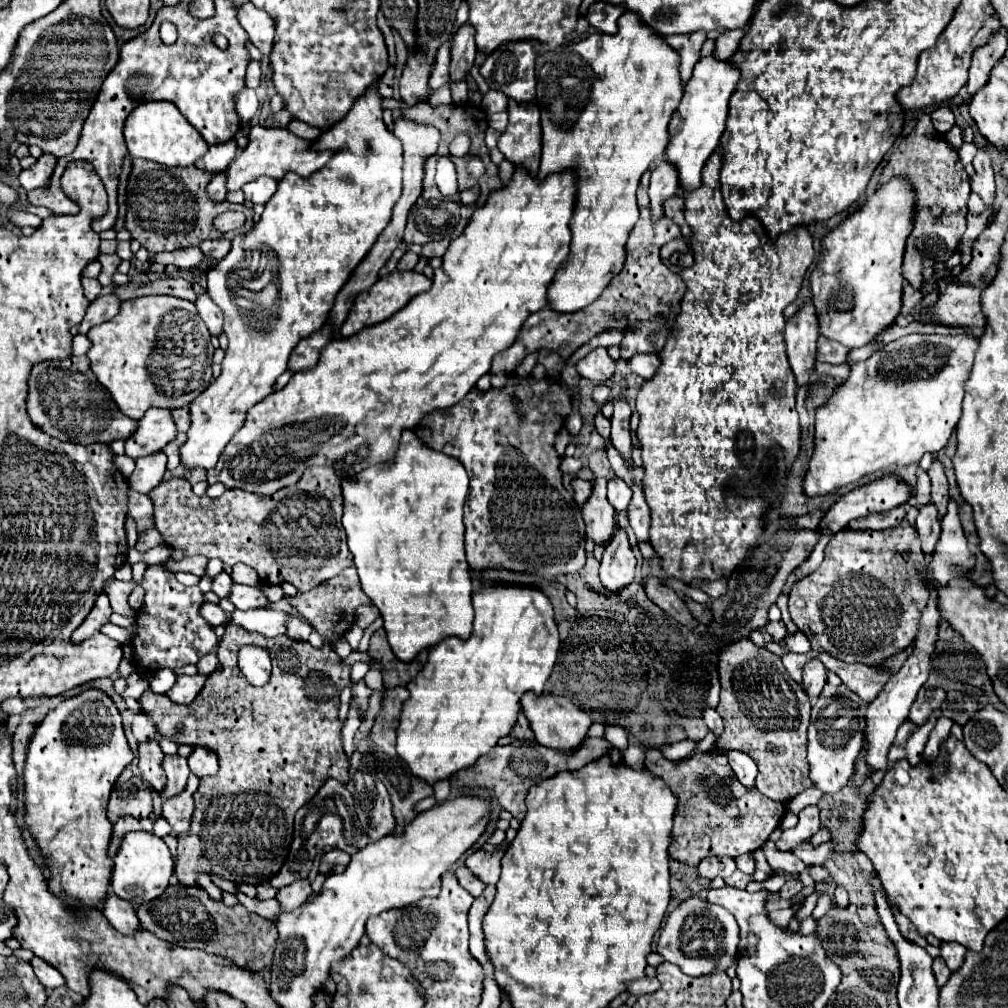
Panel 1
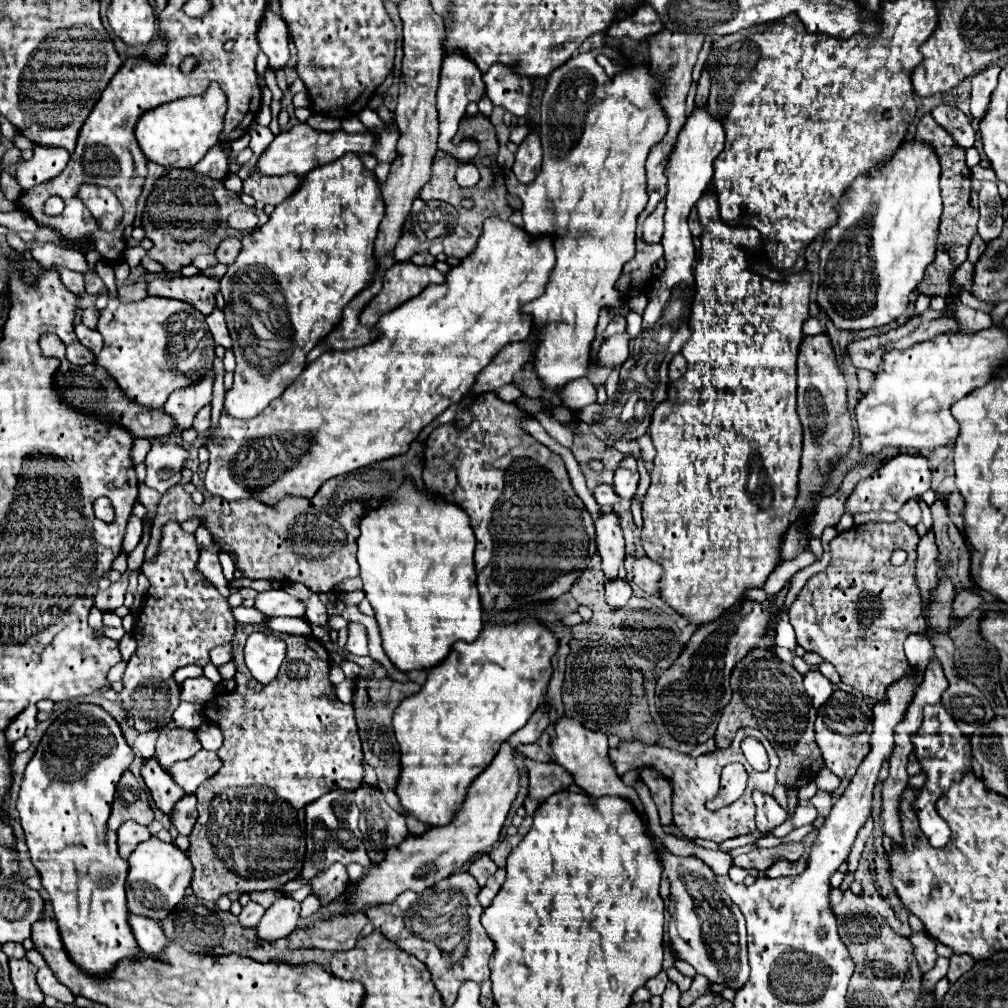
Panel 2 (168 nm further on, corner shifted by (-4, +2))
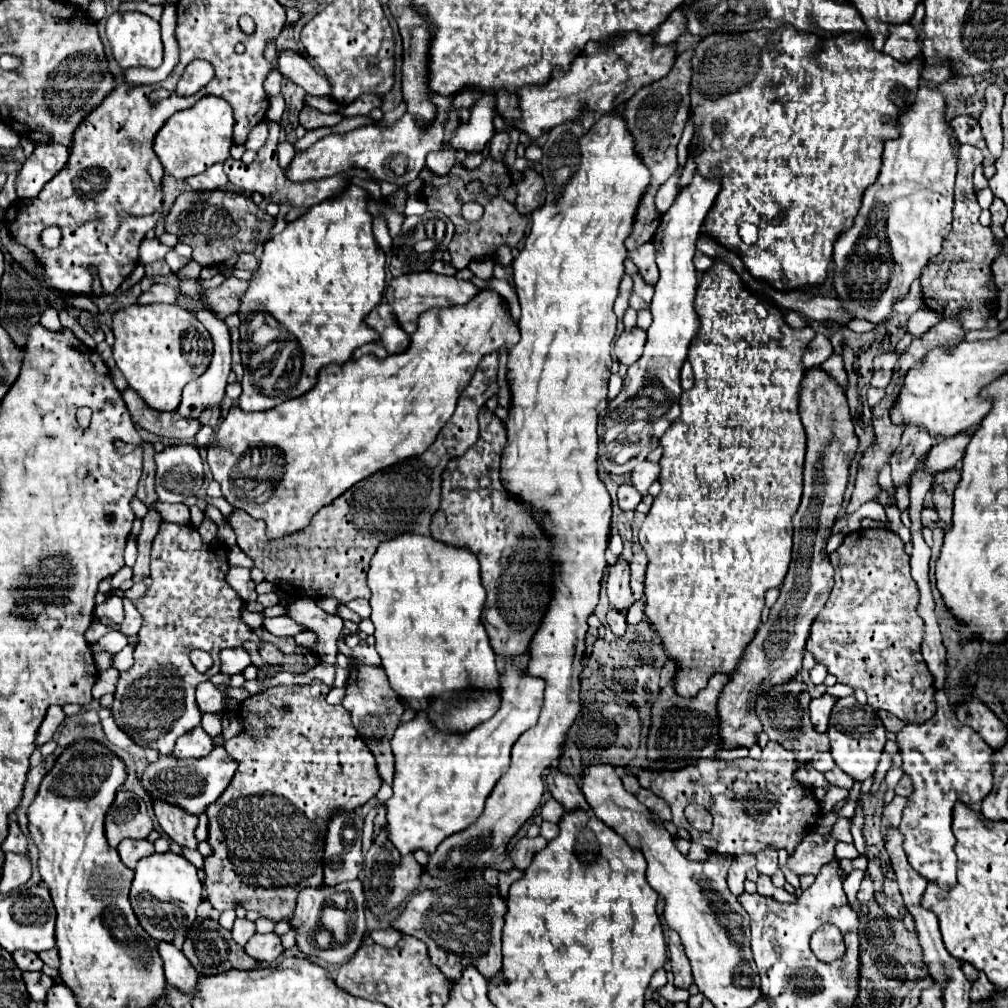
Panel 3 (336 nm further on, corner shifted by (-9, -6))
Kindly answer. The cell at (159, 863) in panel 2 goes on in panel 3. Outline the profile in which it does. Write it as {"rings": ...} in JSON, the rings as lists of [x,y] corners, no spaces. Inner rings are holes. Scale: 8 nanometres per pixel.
{"rings":[[[165,852],[151,854],[139,860],[131,886],[131,906],[139,924],[155,940],[173,942],[177,936],[185,936],[197,916],[197,906],[203,900],[203,884],[197,876],[197,868],[181,854]]]}

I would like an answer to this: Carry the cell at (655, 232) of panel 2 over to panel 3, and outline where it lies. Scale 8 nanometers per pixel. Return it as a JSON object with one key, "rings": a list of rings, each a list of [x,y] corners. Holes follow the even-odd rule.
{"rings":[[[649,240],[645,244],[641,244],[637,250],[629,252],[631,260],[635,262],[635,266],[639,268],[641,276],[645,278],[647,284],[655,284],[657,282],[657,264],[655,264],[655,258],[657,258],[657,248],[655,248],[655,242]]]}

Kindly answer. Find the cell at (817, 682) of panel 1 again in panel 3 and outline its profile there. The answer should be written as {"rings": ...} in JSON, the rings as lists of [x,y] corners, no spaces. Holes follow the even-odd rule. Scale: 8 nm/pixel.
{"rings":[[[823,694],[823,696],[817,696],[811,700],[811,722],[815,726],[815,730],[819,732],[825,732],[827,730],[827,720],[829,720],[829,712],[835,704],[835,698],[831,694]]]}

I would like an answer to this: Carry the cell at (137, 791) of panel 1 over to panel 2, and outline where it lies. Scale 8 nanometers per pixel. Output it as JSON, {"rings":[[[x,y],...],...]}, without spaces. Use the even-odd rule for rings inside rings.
{"rings":[[[124,772],[122,780],[118,782],[116,796],[112,802],[112,814],[108,818],[108,828],[118,830],[118,826],[126,820],[134,820],[144,826],[154,820],[154,814],[148,806],[148,792],[132,776],[132,772]]]}

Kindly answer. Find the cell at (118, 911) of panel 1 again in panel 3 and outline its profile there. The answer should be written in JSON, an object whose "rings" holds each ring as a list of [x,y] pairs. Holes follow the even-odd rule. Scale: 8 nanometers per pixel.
{"rings":[[[157,942],[157,952],[165,966],[167,984],[179,990],[193,990],[193,986],[197,984],[197,970],[183,956],[183,952],[171,942]]]}

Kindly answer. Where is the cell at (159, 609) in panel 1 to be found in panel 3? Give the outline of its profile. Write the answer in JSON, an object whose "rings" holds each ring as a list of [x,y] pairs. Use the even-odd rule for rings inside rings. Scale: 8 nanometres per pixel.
{"rings":[[[165,522],[161,524],[151,550],[151,586],[147,588],[145,596],[135,602],[143,616],[139,642],[135,646],[135,664],[127,672],[121,672],[115,690],[115,702],[111,706],[117,726],[127,732],[139,746],[155,748],[157,752],[169,756],[173,752],[175,740],[201,724],[201,710],[195,702],[195,686],[219,672],[219,652],[223,648],[241,646],[245,640],[253,638],[253,632],[239,618],[243,600],[225,582],[227,570],[227,546],[223,542],[205,544],[199,532],[191,530],[191,526]],[[195,648],[205,650],[213,658],[213,666],[205,674],[197,672],[189,660],[189,654]]]}

